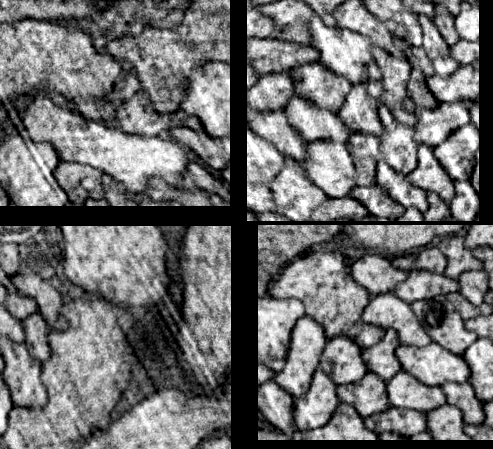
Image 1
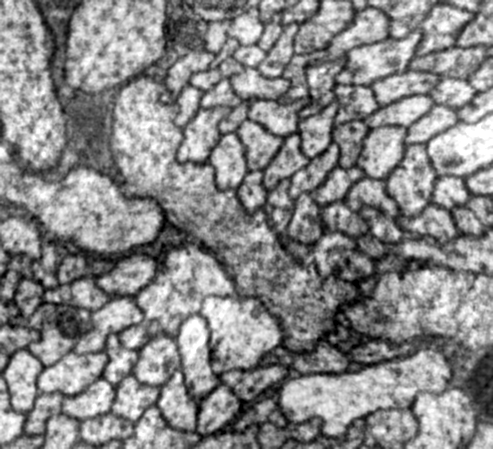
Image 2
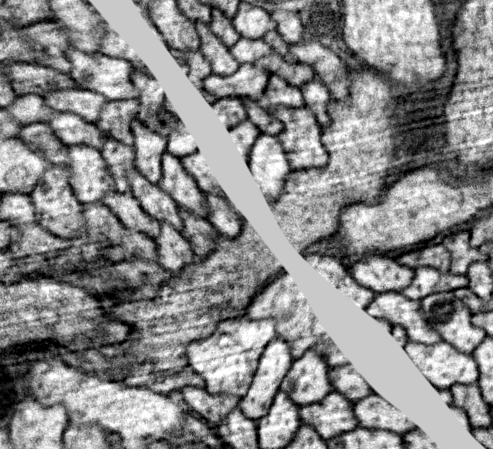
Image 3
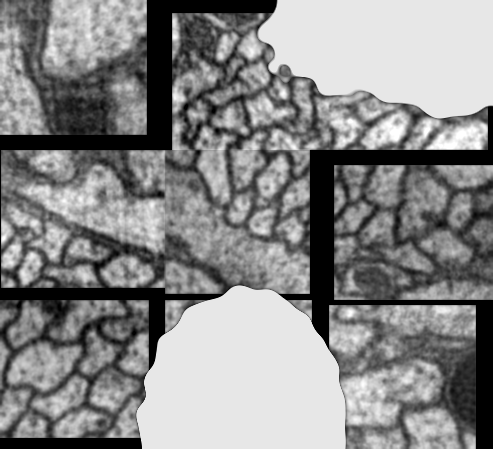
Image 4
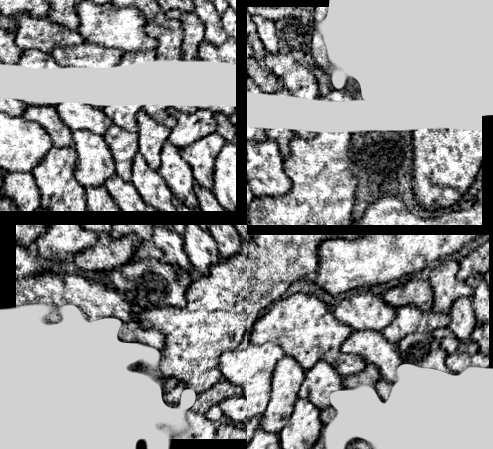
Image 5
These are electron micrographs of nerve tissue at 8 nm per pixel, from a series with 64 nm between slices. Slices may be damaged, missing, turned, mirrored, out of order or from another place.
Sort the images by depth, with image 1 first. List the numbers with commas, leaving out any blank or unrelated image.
1, 2, 3, 5, 4

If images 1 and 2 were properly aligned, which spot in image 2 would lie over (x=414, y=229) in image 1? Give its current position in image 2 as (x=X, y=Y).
(x=93, y=230)

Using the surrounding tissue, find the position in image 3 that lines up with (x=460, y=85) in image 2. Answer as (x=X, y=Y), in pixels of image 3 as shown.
(x=19, y=101)

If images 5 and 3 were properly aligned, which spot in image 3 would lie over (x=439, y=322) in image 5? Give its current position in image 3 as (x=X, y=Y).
(x=458, y=283)

